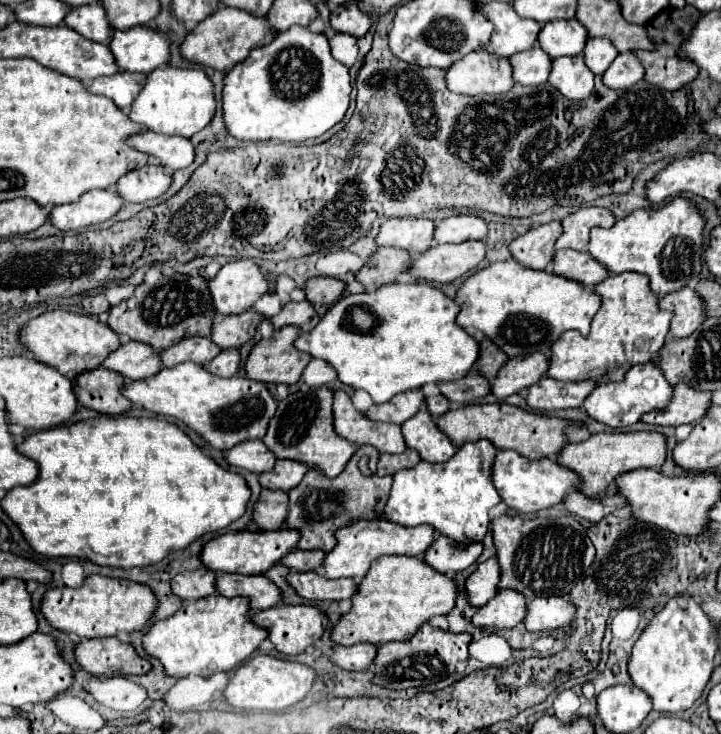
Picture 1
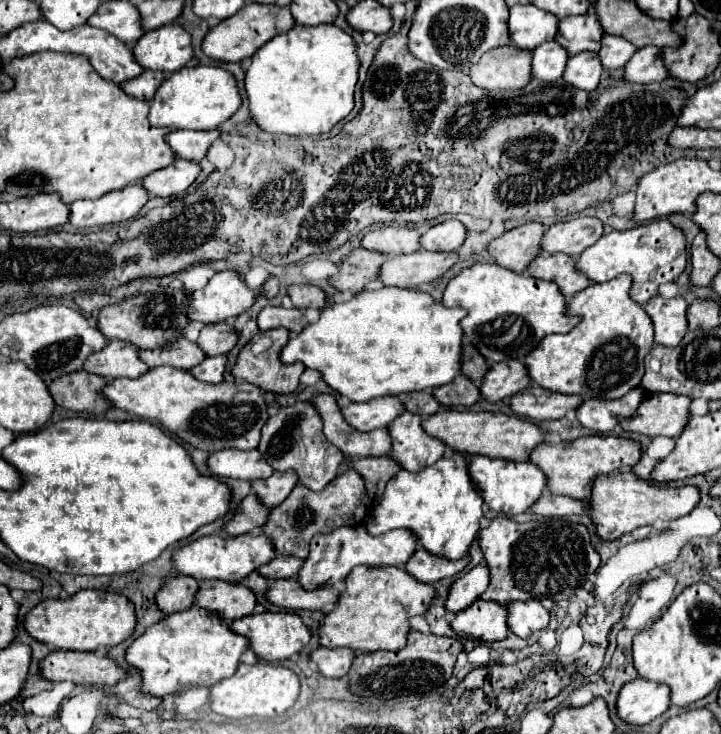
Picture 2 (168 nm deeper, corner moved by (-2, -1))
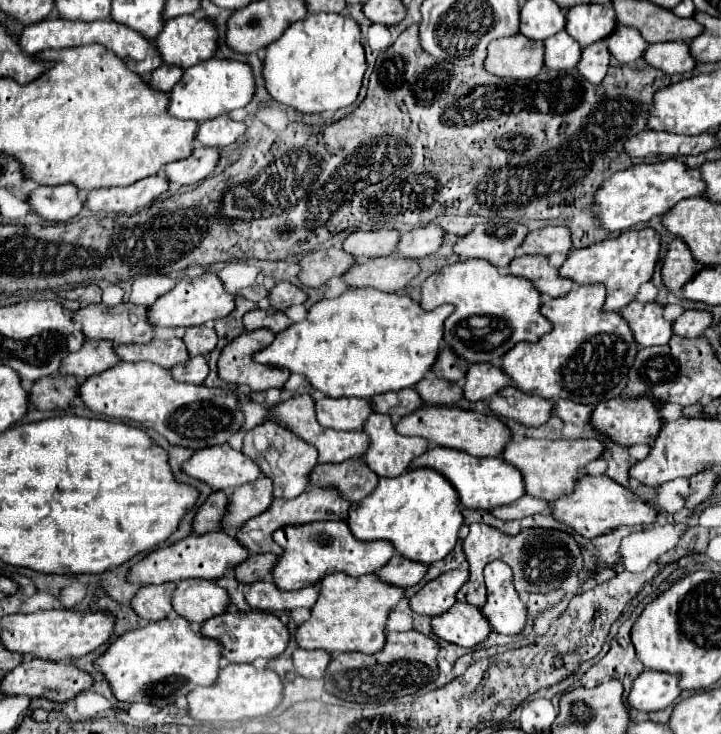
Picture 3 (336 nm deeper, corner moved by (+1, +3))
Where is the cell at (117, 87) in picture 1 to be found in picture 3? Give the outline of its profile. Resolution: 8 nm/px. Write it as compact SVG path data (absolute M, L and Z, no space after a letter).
M161 65L159 69L155 69L151 73L149 85L157 91L165 91L169 93L169 89L173 89L173 85L177 85L177 81L181 81L183 77L183 69L175 67L175 65Z

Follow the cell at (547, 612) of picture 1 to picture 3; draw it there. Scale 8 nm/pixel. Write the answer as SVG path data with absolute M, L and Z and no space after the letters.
M503 561L489 563L485 567L485 583L487 601L481 613L485 613L485 619L491 623L491 631L503 635L521 633L527 621L527 607L513 587L509 565Z

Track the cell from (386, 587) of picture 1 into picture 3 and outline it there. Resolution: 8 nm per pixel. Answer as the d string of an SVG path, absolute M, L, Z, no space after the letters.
M327 575L319 587L319 599L311 607L311 617L305 623L301 623L295 631L295 641L301 649L323 649L331 655L345 651L377 653L385 645L387 615L401 597L403 589L381 583L375 575Z

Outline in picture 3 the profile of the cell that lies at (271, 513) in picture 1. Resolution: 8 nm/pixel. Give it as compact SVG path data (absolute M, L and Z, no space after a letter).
M223 491L211 493L193 517L193 533L203 535L209 531L217 531L221 517L225 515L225 507L227 507L227 493Z

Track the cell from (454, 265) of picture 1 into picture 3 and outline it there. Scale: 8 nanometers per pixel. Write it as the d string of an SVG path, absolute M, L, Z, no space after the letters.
M389 255L369 259L365 263L355 263L349 273L343 273L343 281L347 287L373 287L379 291L395 293L403 289L417 273L417 261Z

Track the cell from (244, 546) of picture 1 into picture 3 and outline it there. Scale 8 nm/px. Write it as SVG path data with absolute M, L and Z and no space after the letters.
M213 531L207 535L187 535L185 539L149 553L143 561L131 567L127 581L133 585L161 585L161 583L177 583L183 579L219 579L241 561L249 557L247 549L239 545L239 541L223 531Z

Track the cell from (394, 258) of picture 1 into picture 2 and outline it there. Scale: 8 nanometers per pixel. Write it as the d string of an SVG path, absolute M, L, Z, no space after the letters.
M354 249L342 263L338 275L330 277L330 283L338 291L348 291L352 295L364 291L364 285L378 279L380 267L388 257L384 253Z

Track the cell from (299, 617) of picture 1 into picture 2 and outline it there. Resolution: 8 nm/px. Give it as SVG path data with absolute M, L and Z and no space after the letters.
M280 611L280 613L252 613L248 617L242 617L242 619L234 619L230 623L230 629L234 633L240 633L244 637L250 639L250 649L266 659L266 661L286 661L290 659L292 655L300 653L302 647L306 647L310 643L310 629L302 623L300 615L296 613L288 613L288 611Z

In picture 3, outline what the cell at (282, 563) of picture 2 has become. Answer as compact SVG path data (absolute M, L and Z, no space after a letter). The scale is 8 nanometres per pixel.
M273 553L249 555L249 559L245 559L241 565L237 565L235 579L239 583L245 583L245 585L251 585L255 581L261 581L263 577L269 575L269 571L273 569L273 563L275 561L277 561L277 557Z

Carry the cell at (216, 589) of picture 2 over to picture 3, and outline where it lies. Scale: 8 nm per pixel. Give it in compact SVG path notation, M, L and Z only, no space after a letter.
M181 581L175 585L171 605L179 617L199 627L209 617L225 613L229 595L213 581Z

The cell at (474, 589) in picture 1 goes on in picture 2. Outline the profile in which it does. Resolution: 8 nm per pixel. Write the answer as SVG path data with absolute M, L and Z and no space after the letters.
M476 565L474 569L470 569L468 573L464 573L462 577L458 577L452 583L446 609L452 611L452 613L464 611L476 599L480 599L484 589L488 589L488 581L490 581L488 565Z

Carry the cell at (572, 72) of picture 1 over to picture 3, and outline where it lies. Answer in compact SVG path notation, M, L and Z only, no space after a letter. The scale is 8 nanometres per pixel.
M597 41L589 47L583 49L583 55L581 55L581 61L579 61L579 73L593 85L599 85L607 73L607 67L609 67L609 61L611 61L611 53L609 53L609 47L607 47L607 41Z

